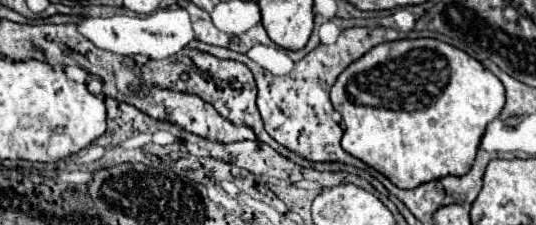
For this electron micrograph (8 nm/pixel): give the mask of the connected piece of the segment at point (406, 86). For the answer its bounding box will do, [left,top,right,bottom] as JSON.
[331,38,505,190]

